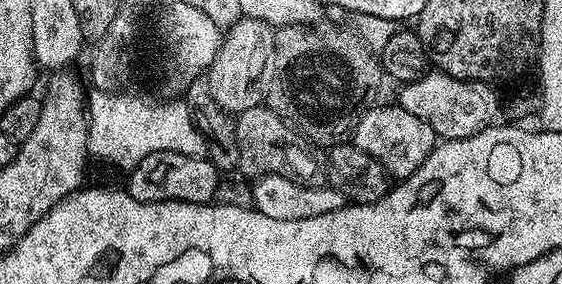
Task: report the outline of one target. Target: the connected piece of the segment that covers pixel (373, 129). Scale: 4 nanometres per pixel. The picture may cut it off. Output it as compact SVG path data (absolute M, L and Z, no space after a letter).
M397 104L375 106L372 110L366 110L354 119L353 145L361 148L361 152L373 156L373 160L380 162L392 179L408 178L435 149L437 136L433 128L429 128L429 124L417 120L413 112L405 112L405 108Z

